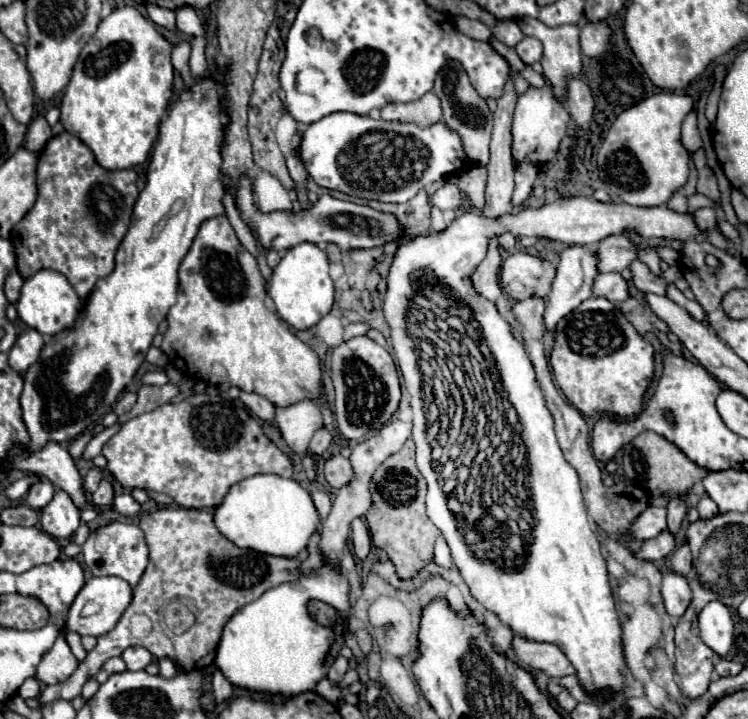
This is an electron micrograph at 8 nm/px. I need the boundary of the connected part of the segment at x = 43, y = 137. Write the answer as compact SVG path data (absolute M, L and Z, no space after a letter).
M36 117L30 125L28 125L28 133L26 133L26 143L24 147L32 153L40 153L44 149L44 145L48 143L48 139L52 137L52 129L48 127L44 117Z

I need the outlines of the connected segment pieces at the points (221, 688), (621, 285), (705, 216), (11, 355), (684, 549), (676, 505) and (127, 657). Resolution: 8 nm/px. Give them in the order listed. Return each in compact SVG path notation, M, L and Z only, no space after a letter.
M220 669L214 671L212 687L214 687L214 699L216 699L216 703L222 703L222 701L230 699L230 695L232 695L232 683L224 677L224 673Z
M600 273L594 279L594 295L606 297L612 303L622 303L628 299L628 281L620 273Z
M702 207L702 209L698 209L696 213L694 213L694 217L696 217L696 223L698 223L698 227L702 229L702 231L714 231L716 229L716 225L718 225L718 215L716 215L716 209L712 209L712 207Z
M28 329L24 331L14 347L8 351L8 363L14 371L18 373L24 373L40 355L40 349L44 345L44 337L36 331L36 329Z
M688 543L680 545L680 547L674 551L674 555L672 555L672 559L670 559L670 565L672 565L672 569L674 569L676 573L688 575L690 567L692 567L692 553L690 553Z
M676 495L670 499L670 503L668 503L668 529L672 533L676 533L680 529L682 521L686 517L686 511L688 511L688 507L686 507L686 501L682 499L682 495Z
M128 647L122 653L122 659L130 671L138 671L144 669L148 663L152 663L152 653L146 651L144 647Z

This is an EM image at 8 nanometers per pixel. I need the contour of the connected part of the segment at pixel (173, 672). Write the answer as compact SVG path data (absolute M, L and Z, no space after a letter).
M168 657L158 659L158 667L160 667L160 677L164 677L164 679L172 679L172 677L182 673L178 663L174 659L168 659Z

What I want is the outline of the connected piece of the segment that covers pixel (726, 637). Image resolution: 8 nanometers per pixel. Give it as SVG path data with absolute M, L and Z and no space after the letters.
M710 601L698 615L698 629L702 641L716 653L726 655L732 647L732 615L730 609L720 601Z

